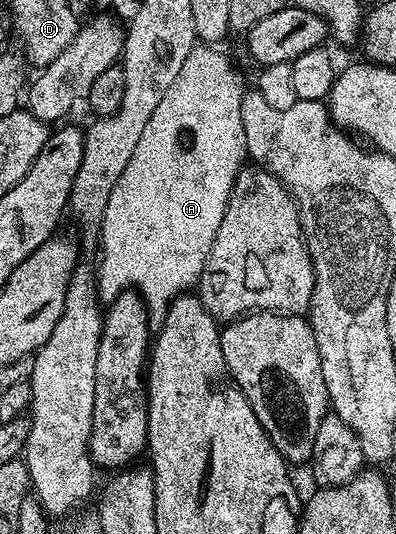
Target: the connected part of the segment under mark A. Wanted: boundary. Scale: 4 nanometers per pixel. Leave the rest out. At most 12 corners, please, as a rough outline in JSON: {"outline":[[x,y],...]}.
{"outline":[[208,43],[150,115],[98,226],[98,292],[151,324],[199,286],[248,157]]}

